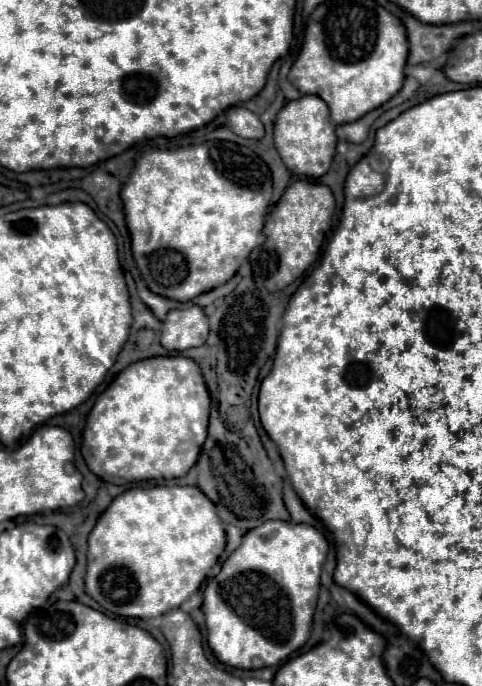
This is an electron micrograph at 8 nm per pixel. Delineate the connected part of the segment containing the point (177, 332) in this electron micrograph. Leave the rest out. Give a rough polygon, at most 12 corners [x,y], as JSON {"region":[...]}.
{"region":[[198,305],[172,309],[162,321],[168,351],[200,347],[208,319]]}

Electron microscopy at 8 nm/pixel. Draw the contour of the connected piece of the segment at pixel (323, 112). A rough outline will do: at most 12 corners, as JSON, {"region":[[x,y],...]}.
{"region":[[328,105],[280,109],[274,145],[294,175],[318,179],[336,153]]}

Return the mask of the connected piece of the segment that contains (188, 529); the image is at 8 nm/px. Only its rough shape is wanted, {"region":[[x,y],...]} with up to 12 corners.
{"region":[[198,487],[128,489],[88,537],[106,611],[178,609],[228,525]]}

